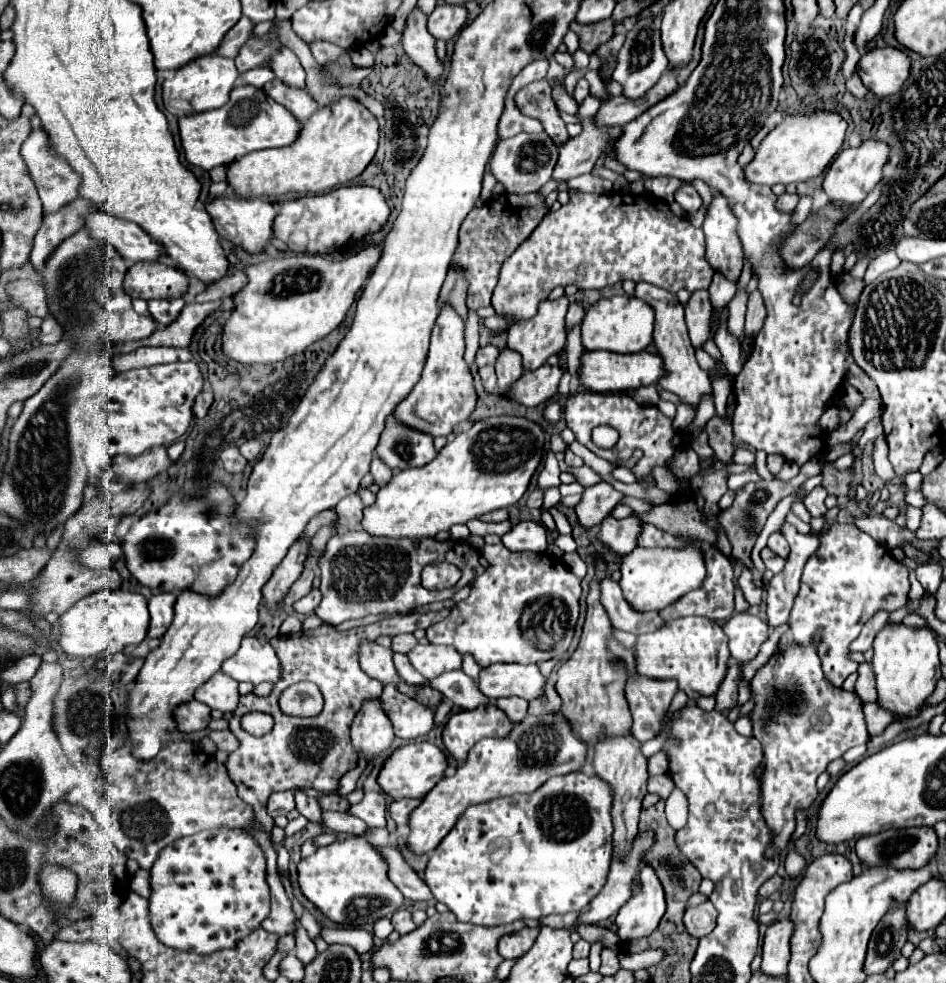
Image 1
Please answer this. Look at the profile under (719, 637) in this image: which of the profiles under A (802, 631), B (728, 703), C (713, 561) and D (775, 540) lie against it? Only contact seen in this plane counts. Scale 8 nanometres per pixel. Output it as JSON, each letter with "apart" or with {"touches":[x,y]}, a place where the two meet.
{"A":"apart","B":{"touches":[721,682]},"C":{"touches":[692,615]},"D":"apart"}

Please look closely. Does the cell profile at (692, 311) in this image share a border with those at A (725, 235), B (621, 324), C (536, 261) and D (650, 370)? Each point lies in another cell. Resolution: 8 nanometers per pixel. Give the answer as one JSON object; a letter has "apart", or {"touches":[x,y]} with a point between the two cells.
{"A":"apart","B":"apart","C":{"touches":[699,289]},"D":"apart"}

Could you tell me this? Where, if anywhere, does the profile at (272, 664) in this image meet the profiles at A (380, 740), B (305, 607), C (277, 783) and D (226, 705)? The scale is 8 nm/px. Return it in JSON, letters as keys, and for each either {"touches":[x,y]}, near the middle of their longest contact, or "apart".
{"A":"apart","B":"apart","C":{"touches":[279,661]},"D":{"touches":[229,675]}}

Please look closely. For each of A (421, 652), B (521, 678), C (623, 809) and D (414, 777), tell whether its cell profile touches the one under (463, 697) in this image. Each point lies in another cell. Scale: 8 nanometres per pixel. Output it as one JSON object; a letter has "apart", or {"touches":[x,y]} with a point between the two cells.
{"A":{"touches":[444,673]},"B":{"touches":[483,692]},"C":"apart","D":"apart"}

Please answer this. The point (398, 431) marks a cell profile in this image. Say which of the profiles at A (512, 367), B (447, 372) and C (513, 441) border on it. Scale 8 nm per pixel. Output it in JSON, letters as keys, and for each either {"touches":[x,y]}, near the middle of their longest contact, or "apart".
{"A":"apart","B":{"touches":[412,426]},"C":{"touches":[420,465]}}

